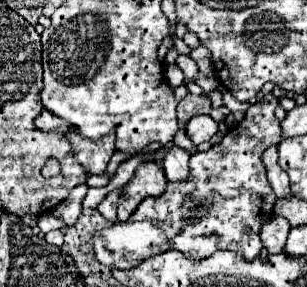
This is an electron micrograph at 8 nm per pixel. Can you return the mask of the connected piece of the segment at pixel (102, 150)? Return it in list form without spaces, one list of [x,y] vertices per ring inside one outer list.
[[[114,130],[106,136],[102,136],[100,140],[86,138],[78,132],[70,132],[68,138],[74,146],[74,156],[78,158],[78,162],[82,162],[82,166],[88,174],[104,174],[106,172],[110,156],[116,150],[116,132]]]

